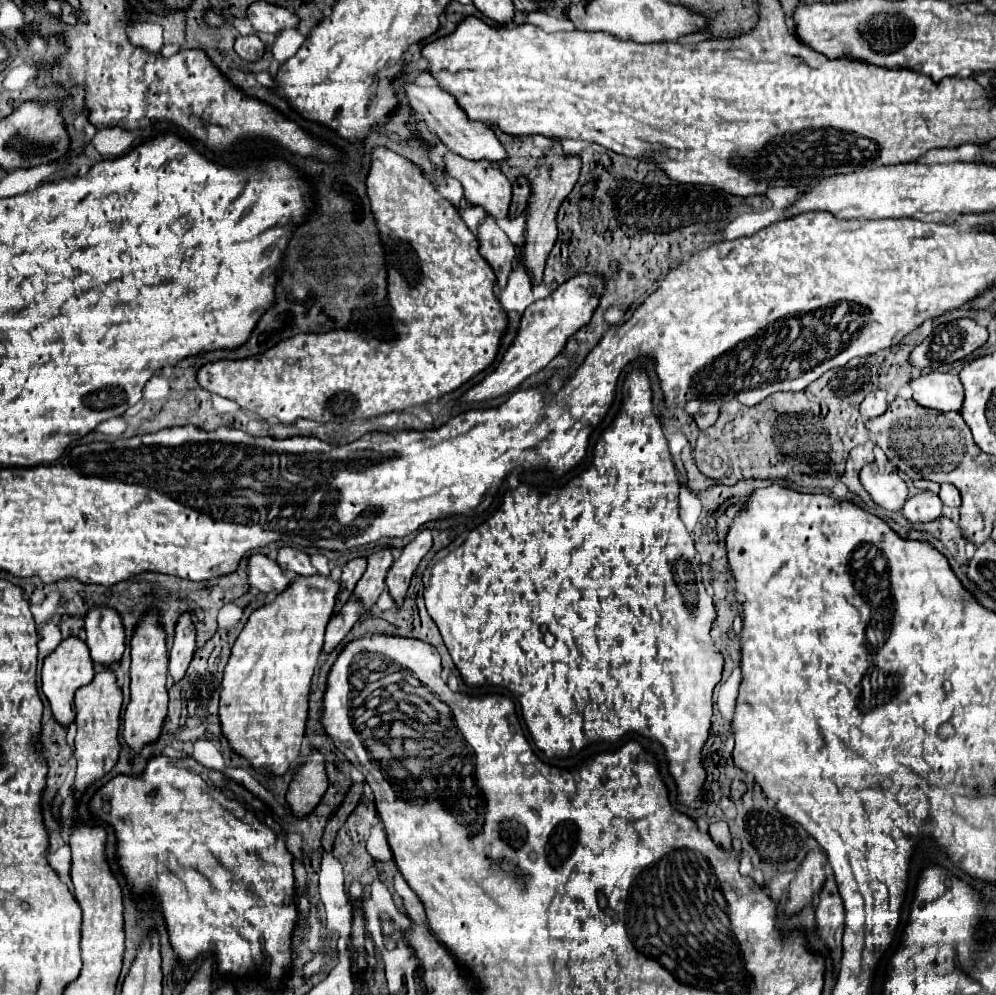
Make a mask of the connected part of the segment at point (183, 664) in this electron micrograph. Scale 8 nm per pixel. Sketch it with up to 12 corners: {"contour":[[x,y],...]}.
{"contour":[[189,614],[177,622],[169,654],[173,682],[185,676],[195,652],[195,630]]}

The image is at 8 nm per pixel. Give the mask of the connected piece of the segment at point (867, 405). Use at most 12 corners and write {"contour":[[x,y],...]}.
{"contour":[[885,392],[869,394],[861,404],[863,418],[877,418],[887,410]]}

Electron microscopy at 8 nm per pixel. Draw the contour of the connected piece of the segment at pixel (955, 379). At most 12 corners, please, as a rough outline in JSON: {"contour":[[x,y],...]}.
{"contour":[[929,372],[911,380],[925,408],[959,412],[959,376]]}

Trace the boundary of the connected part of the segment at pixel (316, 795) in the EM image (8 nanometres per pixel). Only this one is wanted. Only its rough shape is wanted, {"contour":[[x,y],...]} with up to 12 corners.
{"contour":[[323,756],[305,758],[287,790],[295,818],[307,818],[327,790]]}

